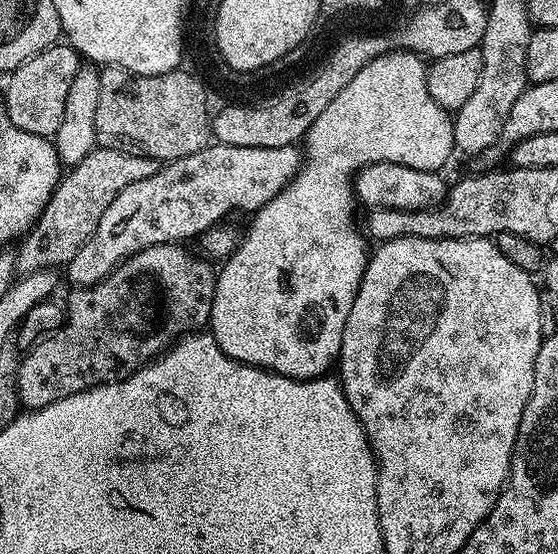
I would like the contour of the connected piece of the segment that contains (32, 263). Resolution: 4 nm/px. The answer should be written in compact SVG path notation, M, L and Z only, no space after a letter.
M95 146L86 155L84 162L73 165L59 179L54 193L50 195L50 201L38 215L38 221L30 227L30 231L17 245L17 271L25 274L41 268L58 270L69 264L72 258L76 258L76 250L80 250L80 246L84 246L84 242L92 238L96 222L100 222L104 210L112 206L112 198L116 198L116 194L120 194L124 186L140 182L140 178L152 178L152 174L156 174L159 167L159 161L152 158L128 154L124 150Z

